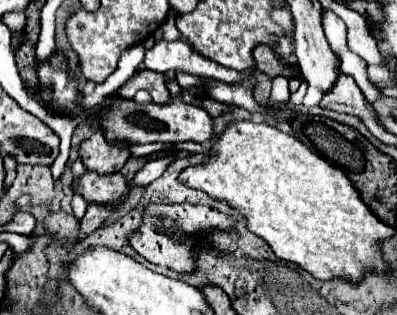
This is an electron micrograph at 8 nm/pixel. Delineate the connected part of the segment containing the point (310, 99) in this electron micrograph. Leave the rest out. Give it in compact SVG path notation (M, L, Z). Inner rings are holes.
M310 86L310 88L308 88L308 92L306 92L306 96L304 96L304 100L302 100L302 104L304 104L304 106L308 106L308 108L310 108L310 106L316 106L316 104L322 100L322 96L324 96L324 94L322 94L322 90L320 90L320 88Z

